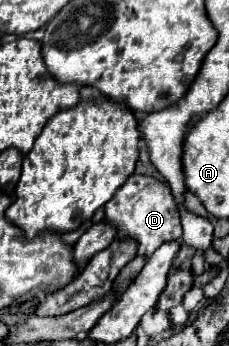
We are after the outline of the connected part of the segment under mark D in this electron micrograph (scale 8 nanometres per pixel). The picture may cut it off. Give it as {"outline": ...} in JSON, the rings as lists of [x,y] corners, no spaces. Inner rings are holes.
{"outline":[[[132,174],[122,184],[120,192],[116,192],[104,208],[106,208],[106,220],[110,224],[116,224],[116,228],[120,228],[118,236],[132,236],[140,244],[138,254],[150,256],[164,242],[182,238],[180,212],[178,212],[178,206],[170,194],[170,188],[152,176]]]}

